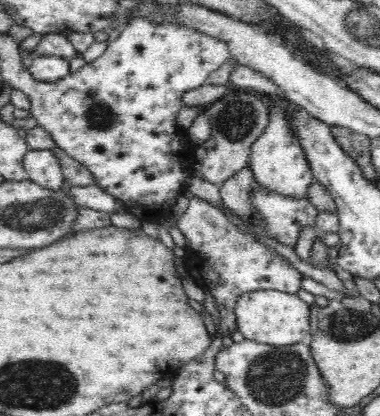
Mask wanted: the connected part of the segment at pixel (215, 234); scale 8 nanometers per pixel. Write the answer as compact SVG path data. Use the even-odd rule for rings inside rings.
M194 195L189 196L189 206L176 222L176 225L187 241L185 246L187 258L184 260L184 267L195 283L205 292L212 293L214 300L218 302L219 313L215 318L220 329L227 335L237 330L235 307L242 294L258 290L276 290L296 294L301 288L301 281L305 276L300 274L284 256L268 248L268 246L260 244L252 236L238 230L232 222L226 220L226 216L220 209L212 206L208 201Z

